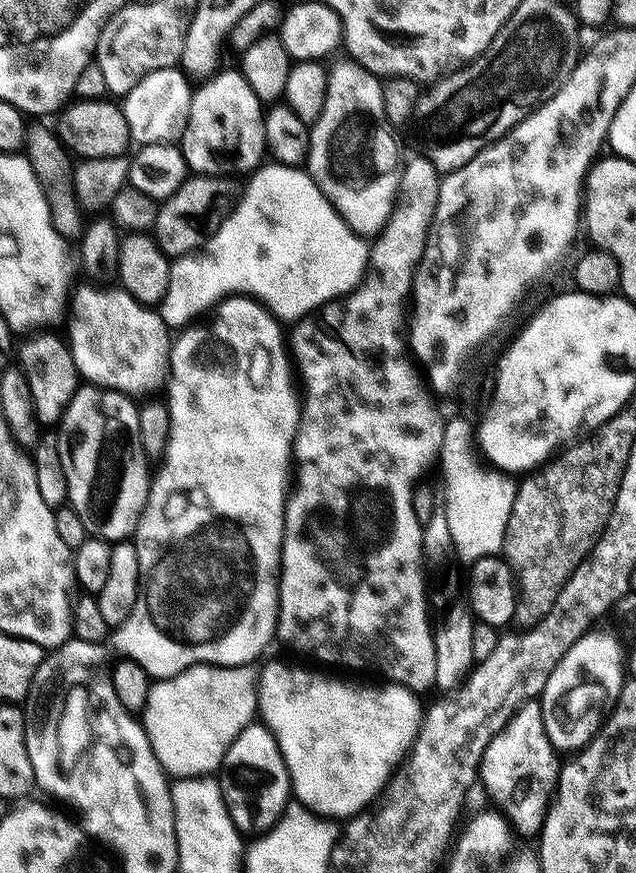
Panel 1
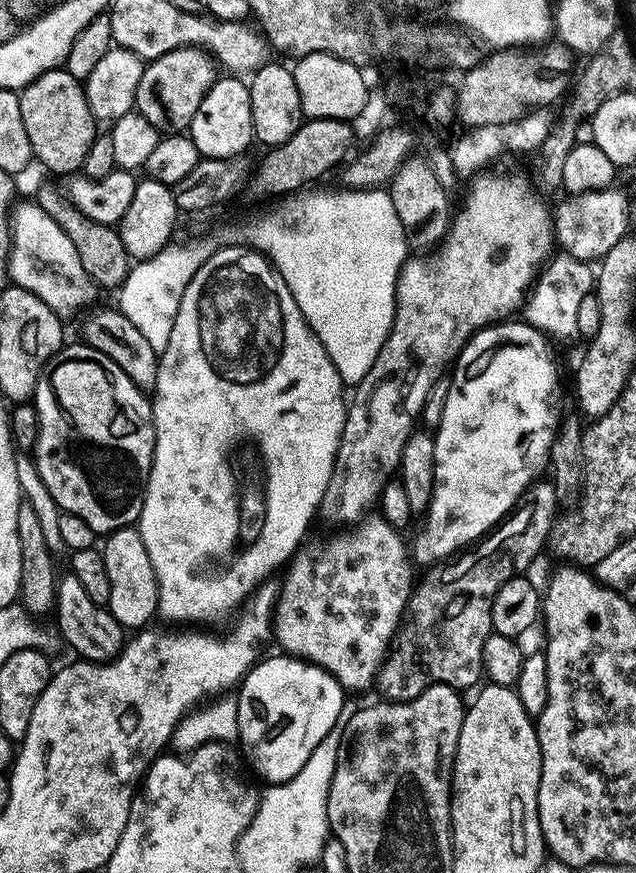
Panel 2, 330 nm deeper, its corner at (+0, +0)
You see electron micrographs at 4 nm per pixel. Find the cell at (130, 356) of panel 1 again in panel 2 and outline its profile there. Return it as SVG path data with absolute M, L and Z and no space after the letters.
M35 202L18 204L10 212L8 280L15 287L30 290L30 294L42 298L42 302L46 302L46 306L50 306L50 310L54 310L61 318L74 315L79 308L87 309L93 303L91 300L98 295L98 289L96 283L86 274L86 270L82 270L82 262L78 258L78 250L74 246L74 242L70 242L70 238L66 238L62 226L58 226L58 222L54 222L54 218L50 218L50 214L46 214L46 210L42 210L39 204Z

